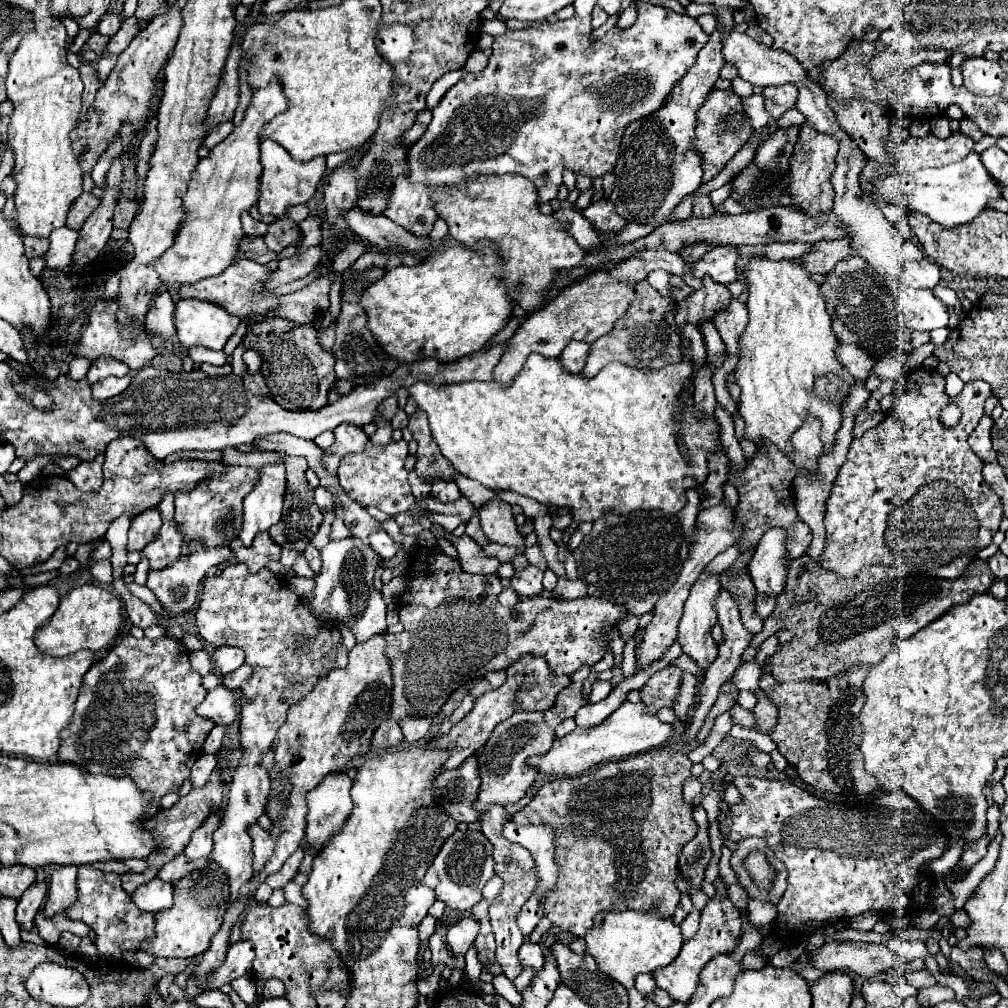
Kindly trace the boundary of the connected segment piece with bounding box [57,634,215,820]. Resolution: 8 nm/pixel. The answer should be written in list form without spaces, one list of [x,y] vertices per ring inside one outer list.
[[[127,634],[105,658],[89,668],[75,702],[73,720],[65,732],[61,732],[61,746],[57,752],[59,762],[75,764],[89,774],[107,774],[117,778],[129,776],[141,792],[151,794],[143,820],[153,818],[159,812],[159,800],[169,792],[177,792],[189,778],[191,766],[201,756],[201,748],[215,726],[211,720],[195,714],[195,708],[203,702],[207,692],[201,686],[201,676],[193,672],[187,654],[189,652],[181,640],[169,636],[159,640],[137,640]]]

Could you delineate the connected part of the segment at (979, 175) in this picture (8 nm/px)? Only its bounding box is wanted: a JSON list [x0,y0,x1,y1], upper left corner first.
[871,152,1003,228]

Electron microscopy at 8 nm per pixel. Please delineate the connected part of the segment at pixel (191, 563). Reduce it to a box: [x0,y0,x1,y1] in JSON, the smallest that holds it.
[147,542,231,614]

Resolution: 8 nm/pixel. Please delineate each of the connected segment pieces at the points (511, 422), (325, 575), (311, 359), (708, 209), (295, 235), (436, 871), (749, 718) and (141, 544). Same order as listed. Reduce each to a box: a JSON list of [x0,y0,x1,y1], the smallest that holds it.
[[409,354,721,522],[311,536,385,642],[245,318,335,410],[693,196,715,216],[265,216,301,252],[421,830,493,910],[729,704,755,728],[129,508,163,552]]

